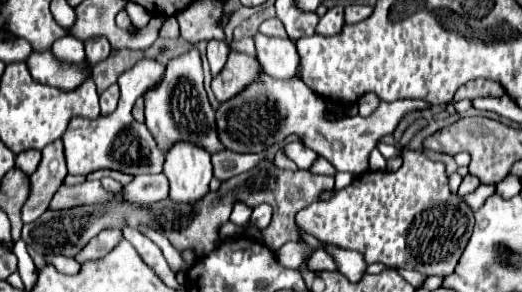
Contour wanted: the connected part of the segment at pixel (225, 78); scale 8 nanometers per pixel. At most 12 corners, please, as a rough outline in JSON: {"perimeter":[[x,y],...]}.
{"perimeter":[[231,51],[211,81],[217,101],[231,99],[257,79],[255,57]]}

